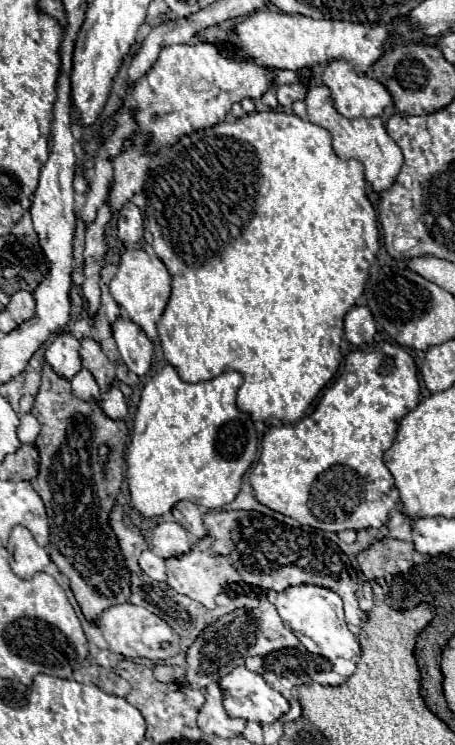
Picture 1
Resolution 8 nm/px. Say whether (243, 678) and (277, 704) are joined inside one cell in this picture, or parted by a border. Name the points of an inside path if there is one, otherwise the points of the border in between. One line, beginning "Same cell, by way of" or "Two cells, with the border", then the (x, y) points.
Same cell, by way of (270, 694)

